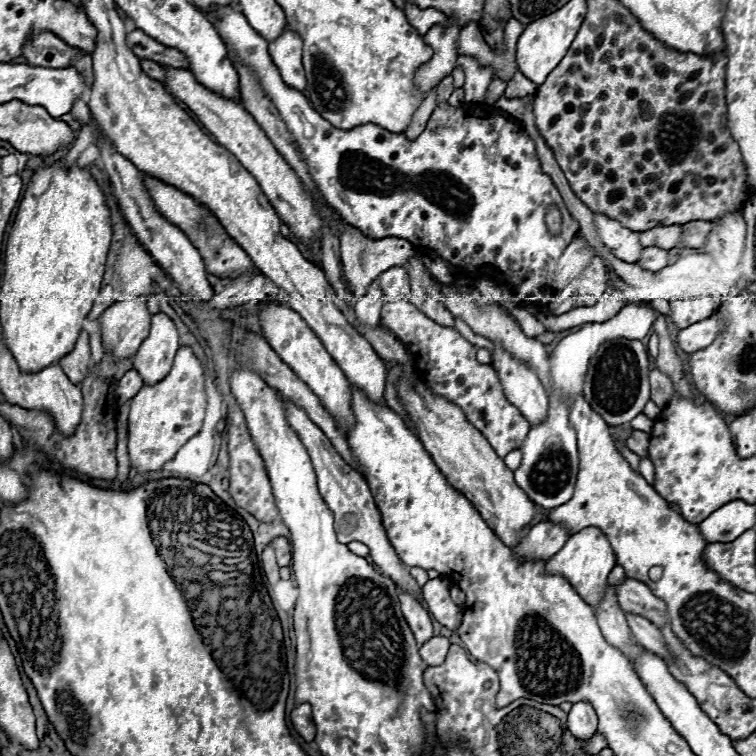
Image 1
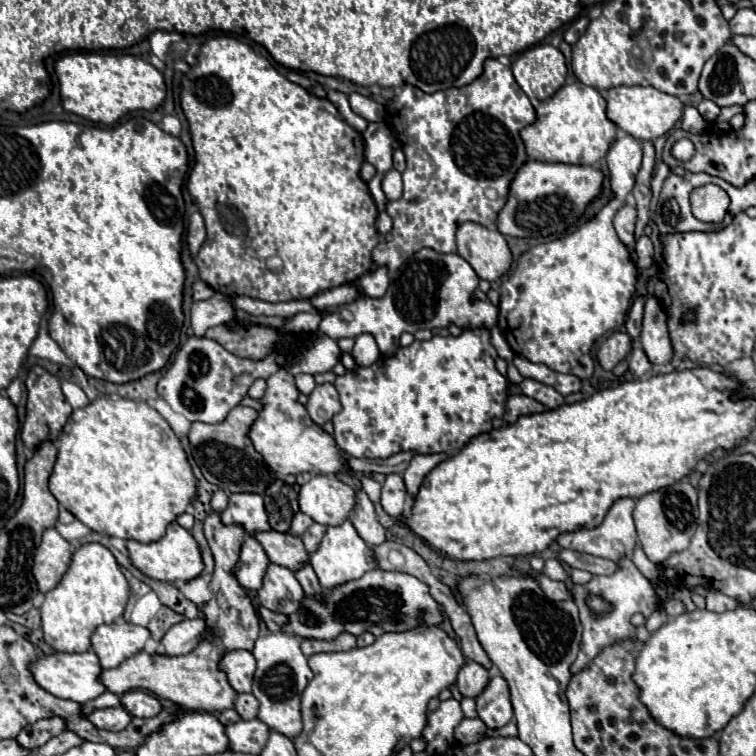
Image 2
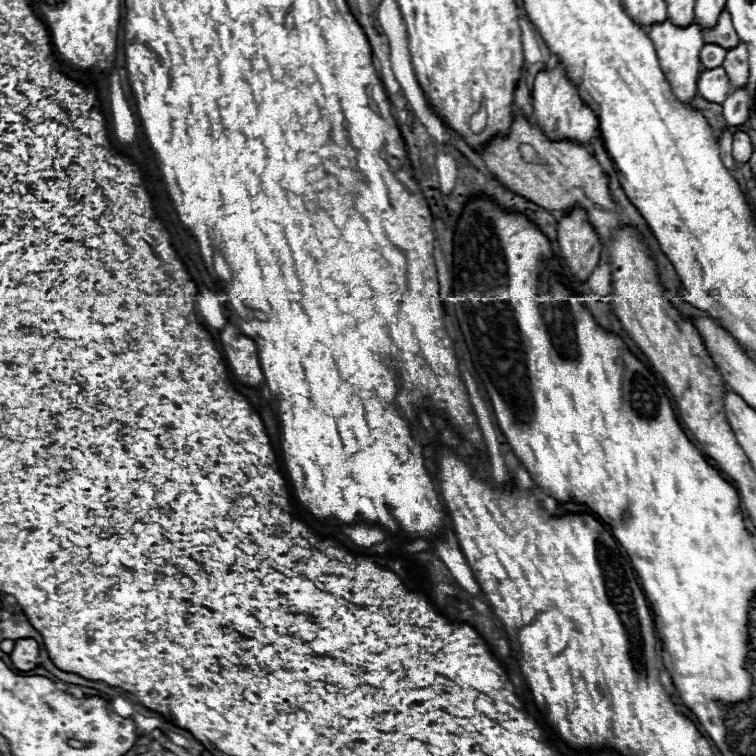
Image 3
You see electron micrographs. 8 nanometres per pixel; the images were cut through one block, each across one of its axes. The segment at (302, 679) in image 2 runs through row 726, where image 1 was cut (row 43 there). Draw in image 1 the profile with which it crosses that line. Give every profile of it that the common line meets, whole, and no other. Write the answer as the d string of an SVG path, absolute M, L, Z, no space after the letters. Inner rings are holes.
M286 28L280 38L268 44L268 50L274 64L280 70L282 80L296 90L304 90L306 74L302 66L302 40L292 30Z

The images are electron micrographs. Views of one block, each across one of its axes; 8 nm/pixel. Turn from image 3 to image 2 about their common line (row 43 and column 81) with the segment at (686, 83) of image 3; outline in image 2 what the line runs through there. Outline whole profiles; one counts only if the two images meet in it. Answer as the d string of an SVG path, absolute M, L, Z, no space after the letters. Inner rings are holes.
M88 650L88 652L54 652L48 656L40 656L30 664L30 672L36 680L38 686L42 686L44 690L48 690L50 694L58 696L58 698L66 698L66 700L74 700L78 704L86 704L88 700L94 700L96 696L100 696L106 688L102 686L102 682L98 680L102 668L98 662L98 656Z

